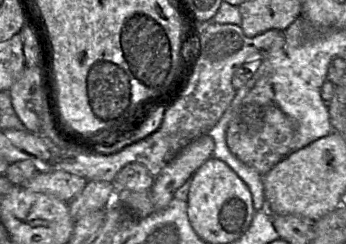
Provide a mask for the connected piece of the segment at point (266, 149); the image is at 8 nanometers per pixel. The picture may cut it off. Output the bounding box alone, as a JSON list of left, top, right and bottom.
[226,77,296,176]

